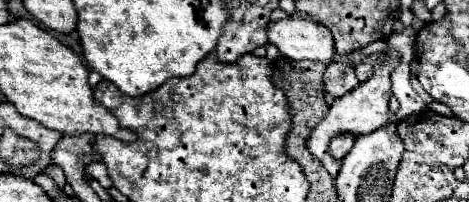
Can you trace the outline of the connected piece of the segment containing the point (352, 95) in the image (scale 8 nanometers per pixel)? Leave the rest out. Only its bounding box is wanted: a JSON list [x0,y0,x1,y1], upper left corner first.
[308,48,400,178]

